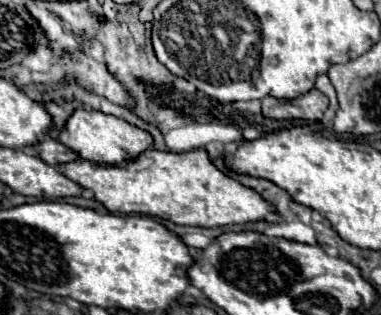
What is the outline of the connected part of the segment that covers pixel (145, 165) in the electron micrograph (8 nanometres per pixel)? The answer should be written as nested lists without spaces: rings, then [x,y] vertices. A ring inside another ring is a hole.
[[[149,148],[137,158],[117,166],[95,164],[91,160],[73,160],[65,162],[61,172],[69,180],[77,182],[83,190],[91,190],[93,198],[109,212],[157,216],[181,226],[215,228],[227,224],[245,224],[257,222],[273,212],[271,204],[261,200],[257,192],[241,186],[237,180],[231,180],[217,170],[209,162],[205,150],[173,154]]]

